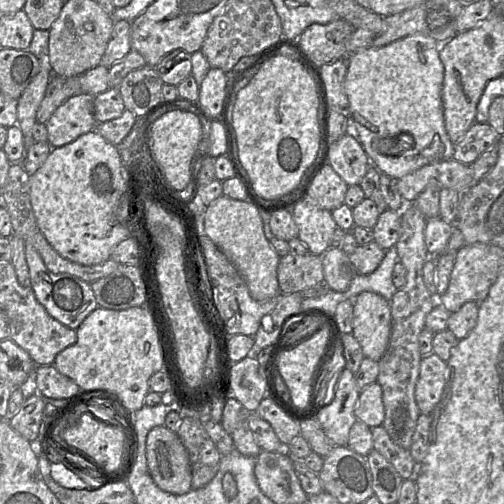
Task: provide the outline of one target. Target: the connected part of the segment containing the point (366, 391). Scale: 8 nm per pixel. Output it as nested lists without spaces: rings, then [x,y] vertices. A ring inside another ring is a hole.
[[[377,381],[360,391],[355,416],[370,428],[382,426],[385,417],[383,391]]]

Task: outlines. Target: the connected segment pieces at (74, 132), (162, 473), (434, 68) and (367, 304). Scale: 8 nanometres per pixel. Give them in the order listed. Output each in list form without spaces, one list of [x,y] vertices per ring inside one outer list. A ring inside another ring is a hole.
[[[87,93],[74,95],[53,112],[45,123],[52,148],[69,144],[96,127],[95,96]]]
[[[165,425],[153,427],[146,438],[149,473],[163,491],[182,495],[192,489],[189,454],[176,432]]]
[[[413,34],[394,41],[388,45],[359,50],[347,56],[347,73],[344,82],[345,93],[348,97],[348,116],[354,122],[358,132],[358,141],[369,157],[372,164],[391,178],[399,179],[414,172],[424,165],[449,161],[453,159],[454,144],[451,142],[445,128],[442,103],[442,86],[444,80],[444,65],[439,57],[440,44],[433,38],[423,34]]]
[[[361,292],[353,300],[352,333],[364,357],[379,362],[391,334],[390,301],[374,292]]]

